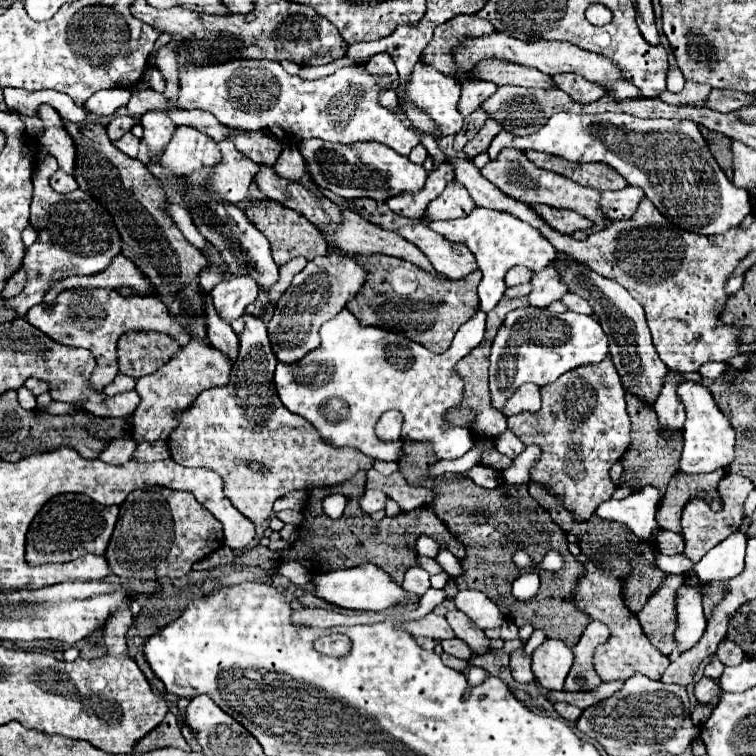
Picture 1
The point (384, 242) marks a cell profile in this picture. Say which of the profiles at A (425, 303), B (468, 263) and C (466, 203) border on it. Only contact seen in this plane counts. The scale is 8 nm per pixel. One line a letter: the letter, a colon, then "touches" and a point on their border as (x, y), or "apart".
A: touches (395, 257)
B: touches (419, 249)
C: apart

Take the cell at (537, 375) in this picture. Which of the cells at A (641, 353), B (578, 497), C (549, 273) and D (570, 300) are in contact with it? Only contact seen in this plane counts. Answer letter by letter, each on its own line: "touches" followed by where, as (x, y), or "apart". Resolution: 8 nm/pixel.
A: touches (606, 334)
B: touches (574, 369)
C: touches (538, 307)
D: touches (580, 312)

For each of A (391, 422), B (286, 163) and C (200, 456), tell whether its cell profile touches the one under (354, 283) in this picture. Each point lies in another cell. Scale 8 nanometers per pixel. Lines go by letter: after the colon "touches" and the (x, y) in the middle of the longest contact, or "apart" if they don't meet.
A: apart
B: apart
C: touches (270, 343)

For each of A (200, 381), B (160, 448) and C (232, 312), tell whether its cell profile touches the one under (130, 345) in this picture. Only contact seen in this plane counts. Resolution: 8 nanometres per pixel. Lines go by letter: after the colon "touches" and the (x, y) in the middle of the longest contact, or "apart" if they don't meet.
A: touches (158, 367)
B: apart
C: apart

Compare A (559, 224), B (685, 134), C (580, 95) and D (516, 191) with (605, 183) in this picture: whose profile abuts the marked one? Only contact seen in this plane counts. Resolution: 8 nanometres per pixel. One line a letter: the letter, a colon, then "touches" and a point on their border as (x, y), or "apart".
A: apart
B: touches (581, 163)
C: apart
D: touches (560, 174)

